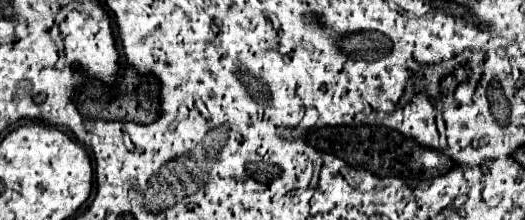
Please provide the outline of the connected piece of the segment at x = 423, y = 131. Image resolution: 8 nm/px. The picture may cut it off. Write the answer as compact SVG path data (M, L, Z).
M414 96L408 100L408 104L397 108L394 114L388 116L386 126L400 132L404 138L418 142L424 148L438 150L439 133L435 123L436 115L437 108L429 97Z

